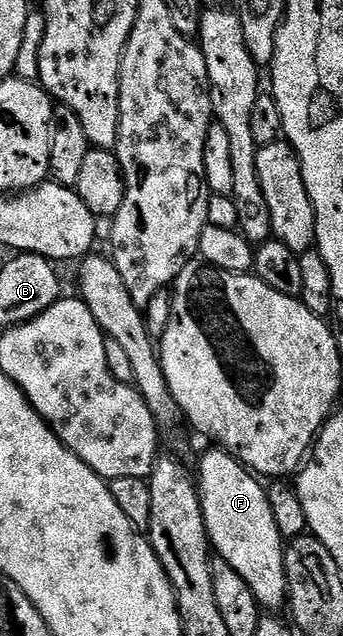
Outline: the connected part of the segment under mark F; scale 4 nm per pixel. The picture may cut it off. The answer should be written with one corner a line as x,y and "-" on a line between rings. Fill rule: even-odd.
210,447
202,457
196,471
198,498
202,501
202,514
206,530
210,536
213,552
222,557
232,567
236,567
240,579
252,587
252,595
256,595
259,606
266,611
278,611
287,604
286,572
284,571
284,538
276,527
276,519
272,515
270,500
266,494
267,486
246,466
241,465
231,453
221,447

